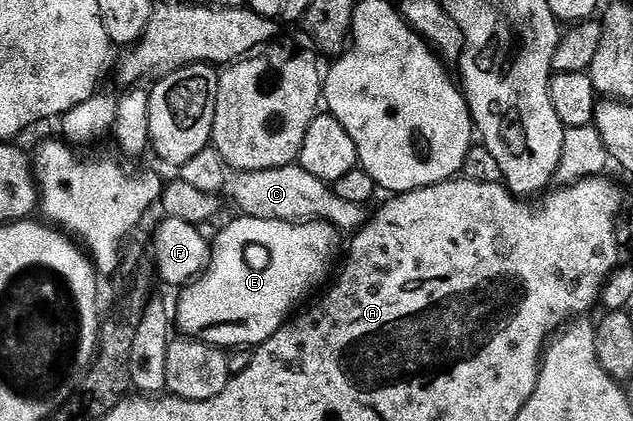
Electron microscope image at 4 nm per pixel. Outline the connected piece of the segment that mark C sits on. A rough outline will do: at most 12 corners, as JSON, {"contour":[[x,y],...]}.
{"contour":[[297,163],[236,172],[244,217],[324,221],[347,235],[364,206]]}

